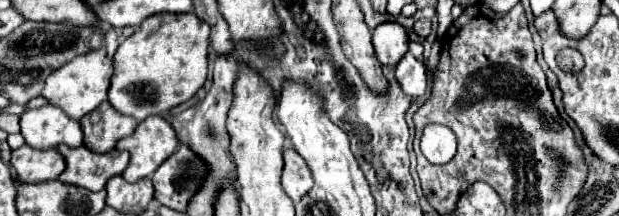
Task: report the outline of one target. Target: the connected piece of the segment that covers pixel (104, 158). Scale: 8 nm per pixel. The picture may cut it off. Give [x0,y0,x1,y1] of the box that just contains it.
[57,146,129,192]

